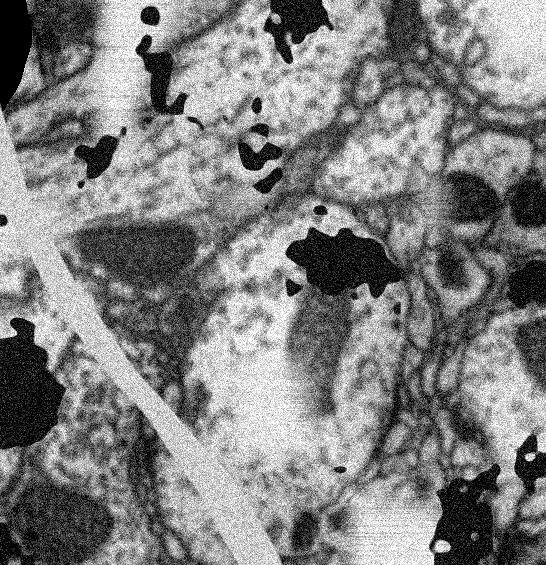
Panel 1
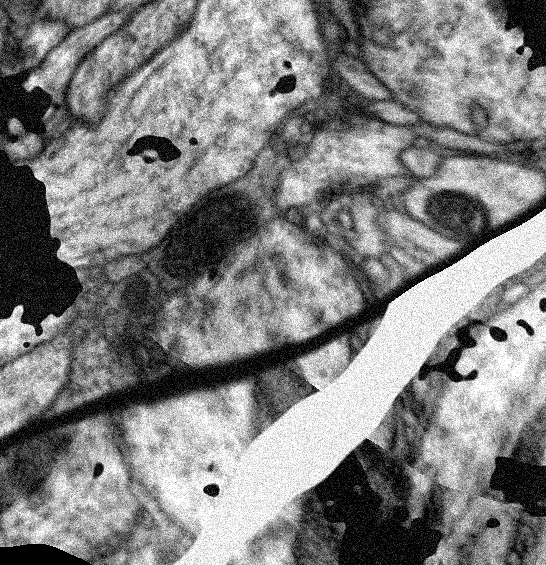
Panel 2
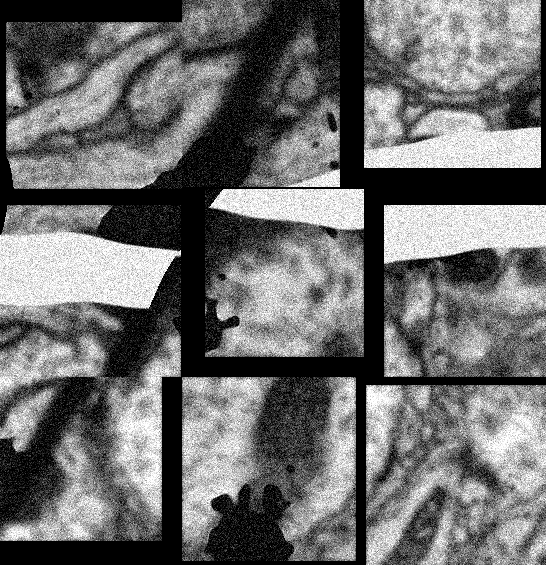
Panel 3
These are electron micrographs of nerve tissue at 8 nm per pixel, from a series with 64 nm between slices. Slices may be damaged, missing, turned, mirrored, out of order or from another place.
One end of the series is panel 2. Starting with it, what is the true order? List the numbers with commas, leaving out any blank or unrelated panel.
2, 3, 1

